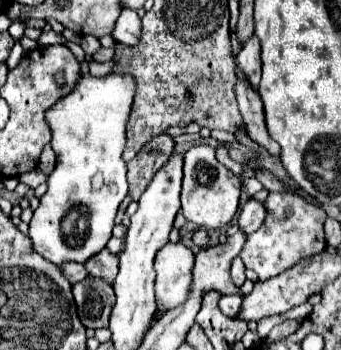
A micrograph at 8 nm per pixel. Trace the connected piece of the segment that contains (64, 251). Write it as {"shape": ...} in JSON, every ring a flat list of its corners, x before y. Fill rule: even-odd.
{"shape":[[109,73,101,79,83,75,73,93,47,111,57,165,47,179,49,187,41,197,41,205,33,211,29,239,33,251,57,267,67,261,85,263,105,249,111,239,113,219,127,195,121,153,125,149,125,123,129,119,133,91,135,81,129,75]]}

